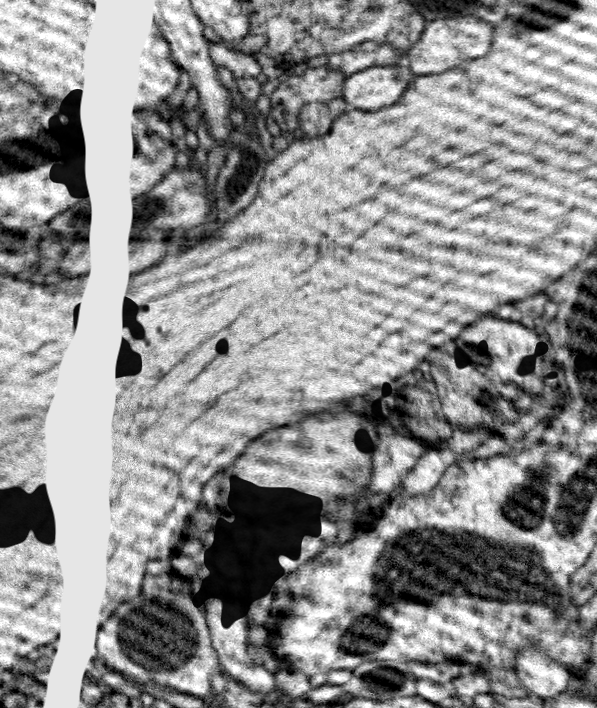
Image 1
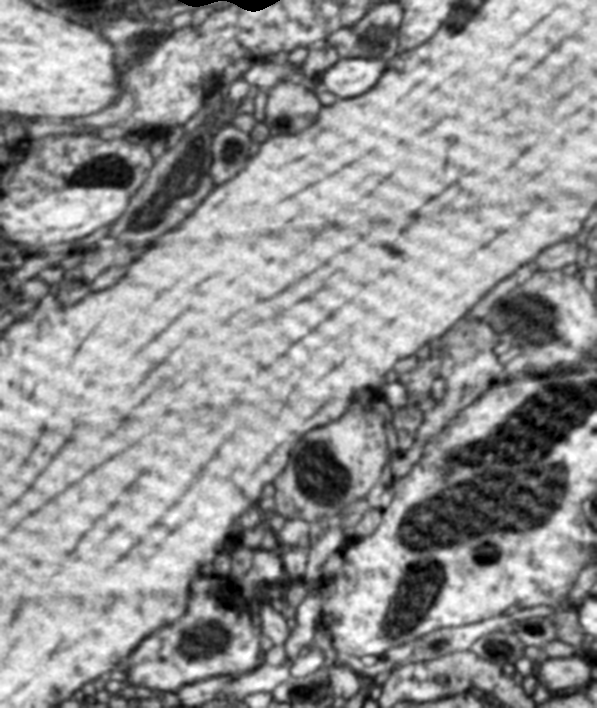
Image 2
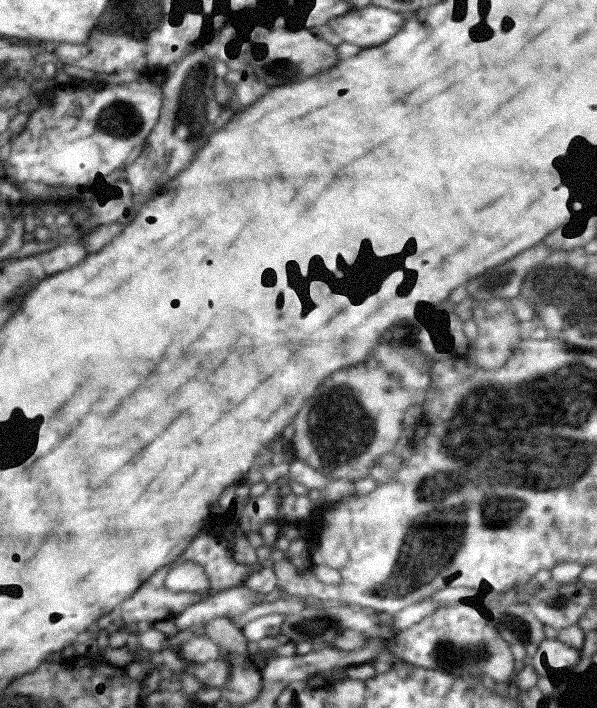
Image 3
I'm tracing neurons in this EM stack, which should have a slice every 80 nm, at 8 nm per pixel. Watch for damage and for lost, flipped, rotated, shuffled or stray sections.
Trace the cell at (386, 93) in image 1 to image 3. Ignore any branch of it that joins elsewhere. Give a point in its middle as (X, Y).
(371, 26)

